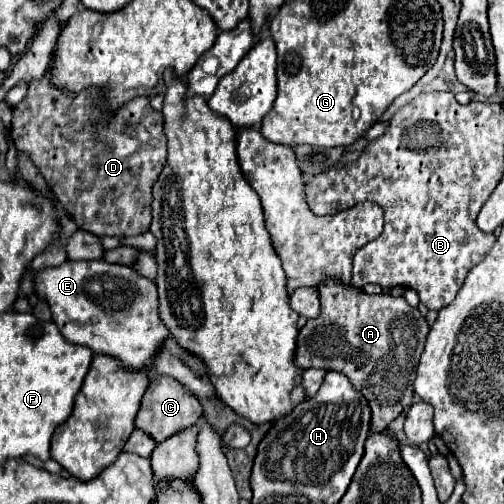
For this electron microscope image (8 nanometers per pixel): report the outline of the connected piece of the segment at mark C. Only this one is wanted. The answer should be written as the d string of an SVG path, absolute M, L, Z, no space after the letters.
M151 374L149 388L141 400L141 408L135 418L135 428L141 428L143 432L147 432L155 442L161 442L161 440L167 440L167 436L171 436L173 432L197 424L201 414L203 414L203 408L199 400L187 388L183 388L175 378Z

